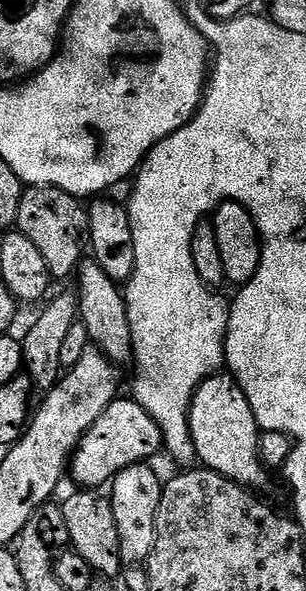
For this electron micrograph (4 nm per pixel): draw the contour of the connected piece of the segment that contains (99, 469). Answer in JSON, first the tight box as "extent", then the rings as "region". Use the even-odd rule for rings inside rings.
{"extent":[69,398,163,490],"region":[[[116,398],[115,401],[93,422],[93,426],[83,435],[83,441],[75,450],[74,456],[69,461],[69,476],[76,480],[76,485],[87,490],[102,489],[108,482],[115,479],[115,476],[129,467],[130,464],[142,464],[150,461],[150,456],[155,456],[163,448],[163,435],[141,410],[141,406],[133,398]]]}

